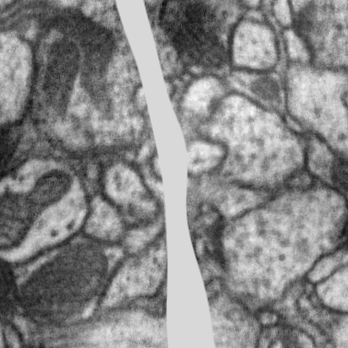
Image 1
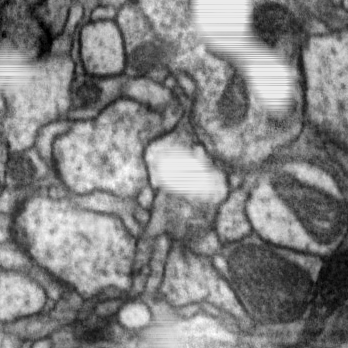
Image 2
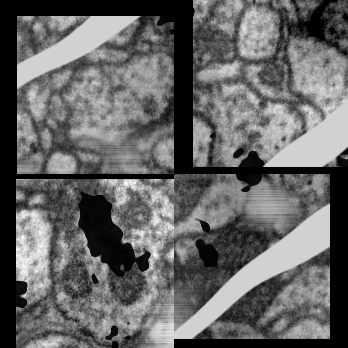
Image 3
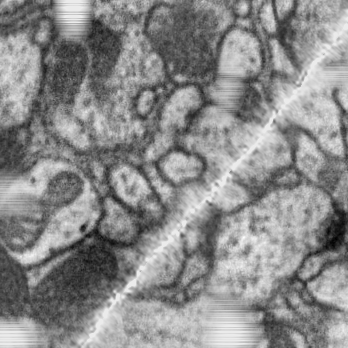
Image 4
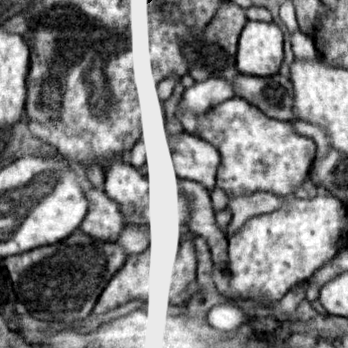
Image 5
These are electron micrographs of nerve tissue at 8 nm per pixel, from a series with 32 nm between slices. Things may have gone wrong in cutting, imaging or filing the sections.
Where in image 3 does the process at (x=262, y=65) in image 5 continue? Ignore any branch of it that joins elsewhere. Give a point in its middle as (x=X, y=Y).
(x=259, y=30)

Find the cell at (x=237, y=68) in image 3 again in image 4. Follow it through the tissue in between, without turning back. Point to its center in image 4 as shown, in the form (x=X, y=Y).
(x=174, y=118)

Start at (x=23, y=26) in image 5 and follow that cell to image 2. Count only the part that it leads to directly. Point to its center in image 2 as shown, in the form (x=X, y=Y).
(x=314, y=26)

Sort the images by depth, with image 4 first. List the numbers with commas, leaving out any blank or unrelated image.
4, 1, 5, 2, 3

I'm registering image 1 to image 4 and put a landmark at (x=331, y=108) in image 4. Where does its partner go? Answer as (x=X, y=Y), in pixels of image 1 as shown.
(x=339, y=111)

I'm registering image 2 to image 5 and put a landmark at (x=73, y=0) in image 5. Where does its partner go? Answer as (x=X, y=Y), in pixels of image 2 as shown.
(x=260, y=0)

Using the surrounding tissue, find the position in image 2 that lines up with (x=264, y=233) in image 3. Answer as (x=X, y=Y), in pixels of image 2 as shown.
(x=231, y=252)

